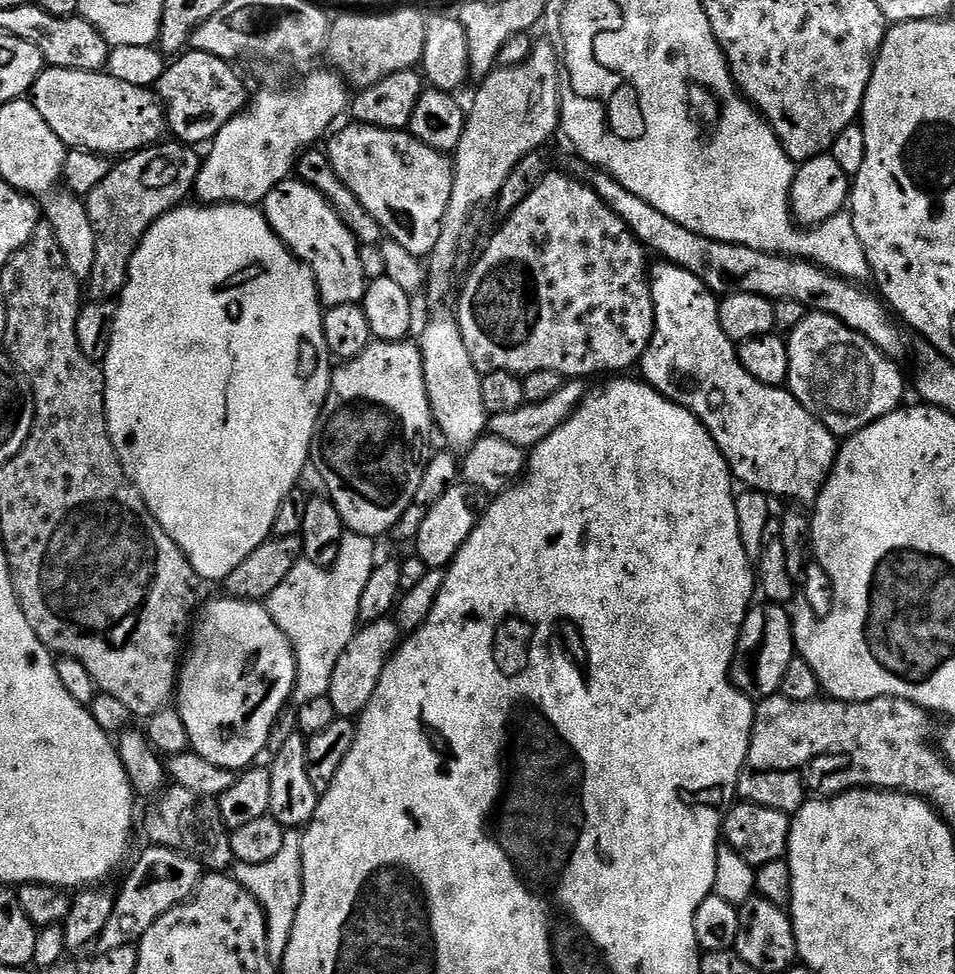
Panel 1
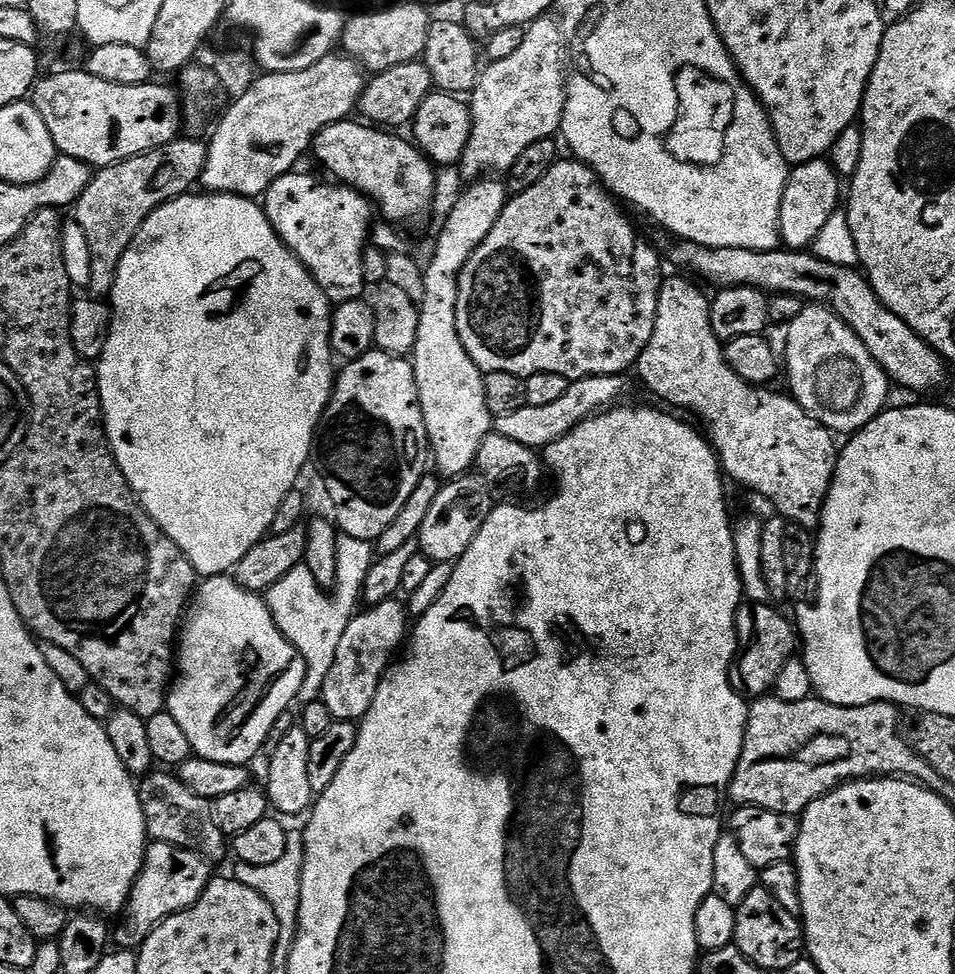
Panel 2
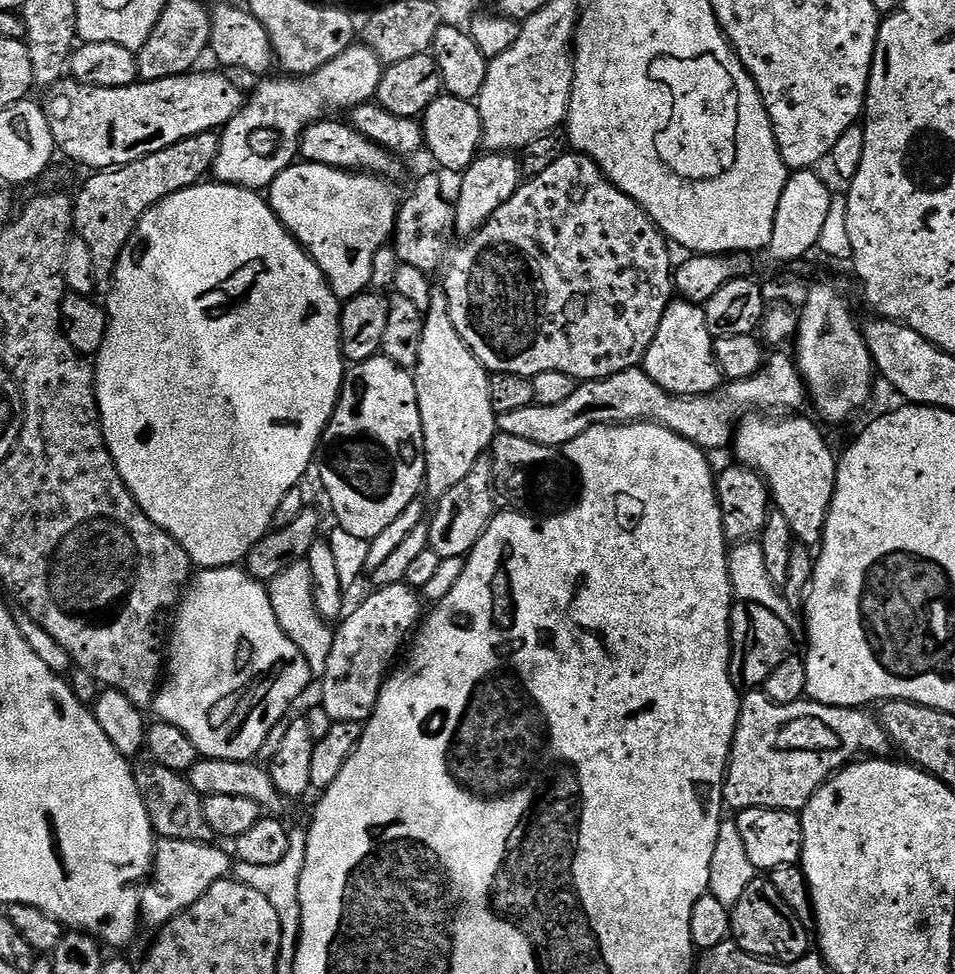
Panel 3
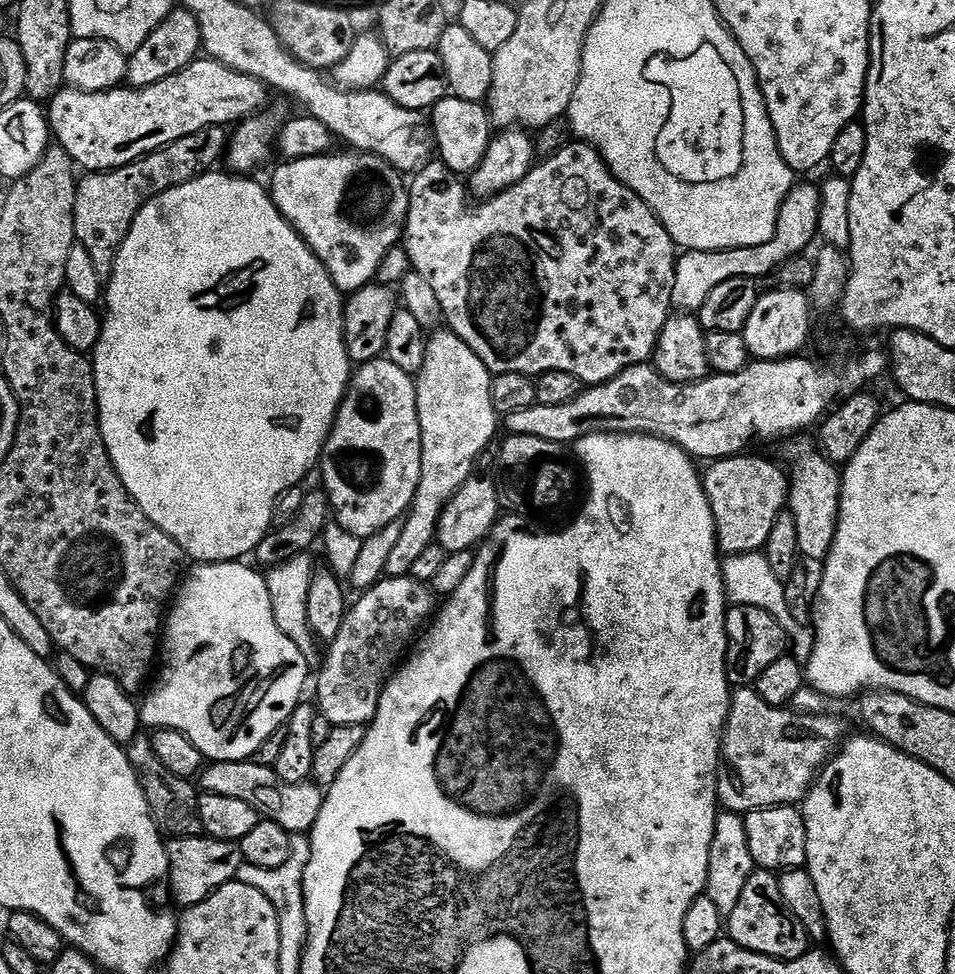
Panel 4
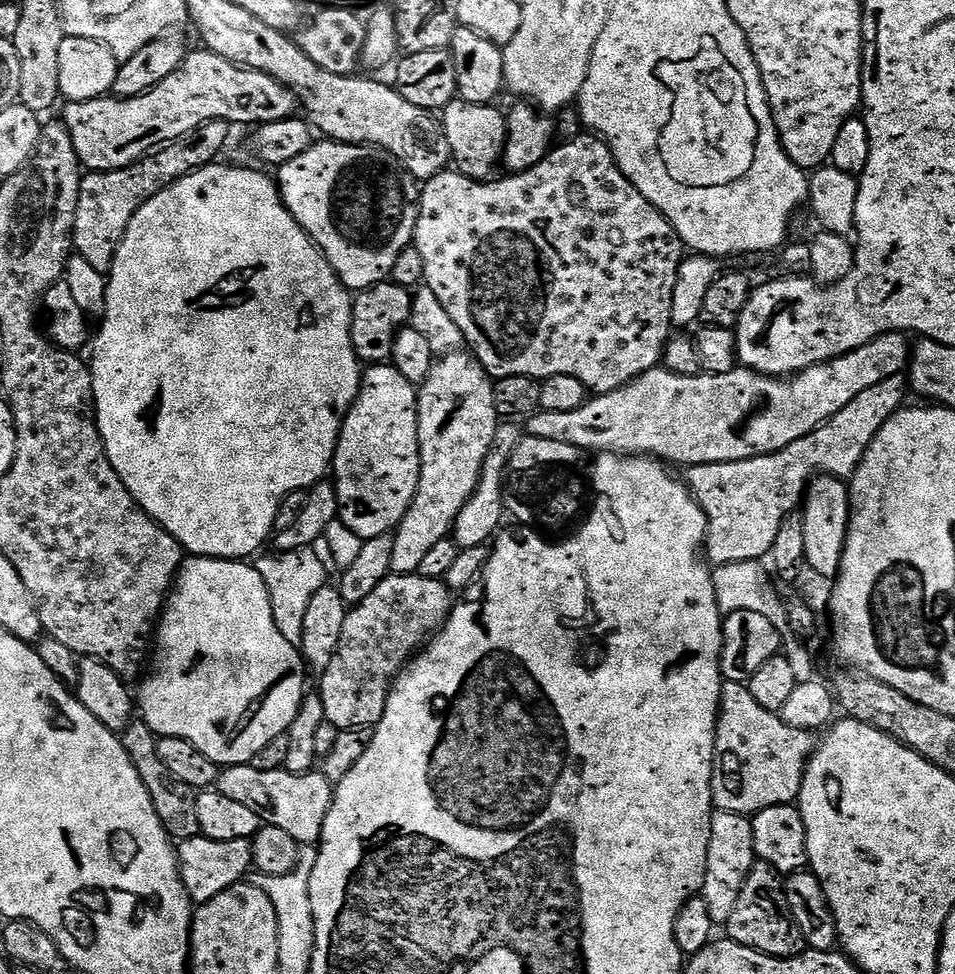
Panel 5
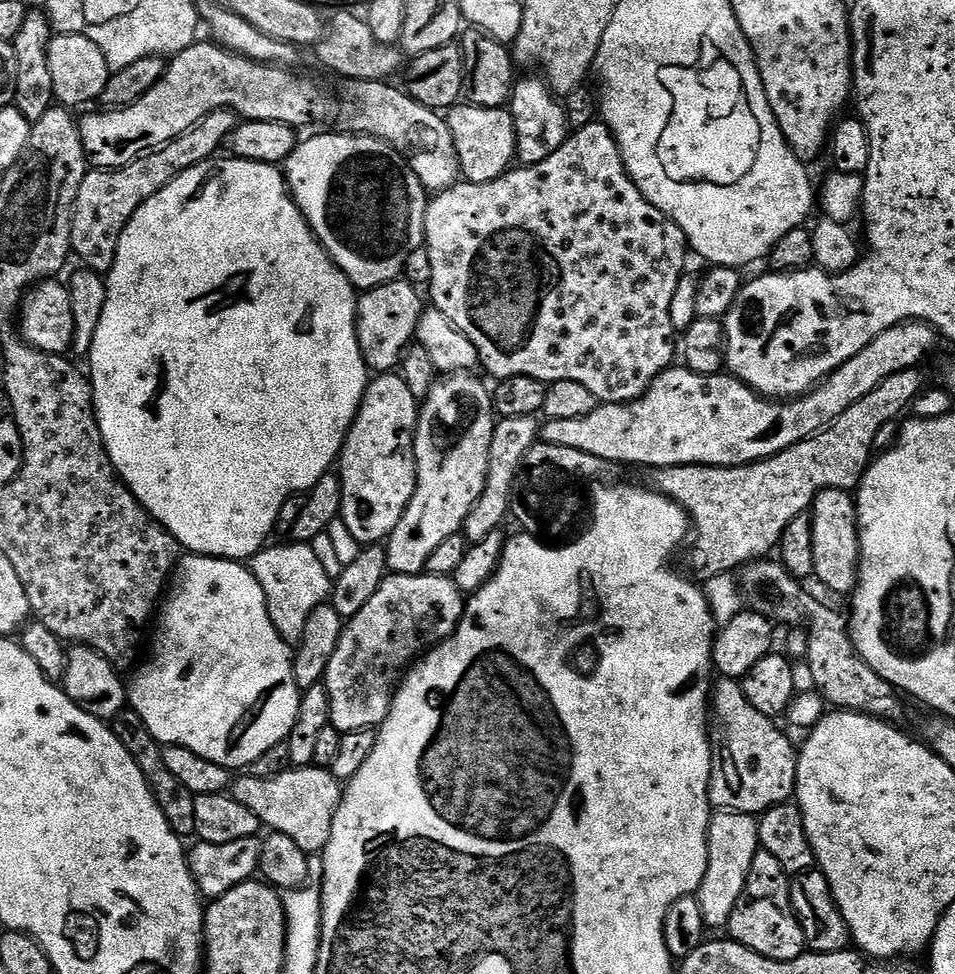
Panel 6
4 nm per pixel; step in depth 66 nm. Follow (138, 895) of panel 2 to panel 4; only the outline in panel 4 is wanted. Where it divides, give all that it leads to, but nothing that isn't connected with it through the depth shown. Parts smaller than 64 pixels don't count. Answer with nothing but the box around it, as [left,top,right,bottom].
[166,836,244,909]

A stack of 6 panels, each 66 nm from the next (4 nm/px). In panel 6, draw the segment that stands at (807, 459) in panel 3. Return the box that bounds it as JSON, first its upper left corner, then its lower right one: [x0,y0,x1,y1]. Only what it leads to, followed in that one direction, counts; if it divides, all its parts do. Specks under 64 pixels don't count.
[810,488,860,592]

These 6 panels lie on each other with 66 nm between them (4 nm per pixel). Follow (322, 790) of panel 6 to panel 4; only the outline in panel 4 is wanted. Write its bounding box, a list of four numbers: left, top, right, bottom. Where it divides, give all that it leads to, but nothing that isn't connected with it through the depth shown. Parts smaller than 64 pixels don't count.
[198,760,324,834]

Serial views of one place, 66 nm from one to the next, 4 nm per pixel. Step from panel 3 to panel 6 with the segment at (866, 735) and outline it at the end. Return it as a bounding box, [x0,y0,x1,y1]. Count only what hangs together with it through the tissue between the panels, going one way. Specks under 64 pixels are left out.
[708,678,797,814]

